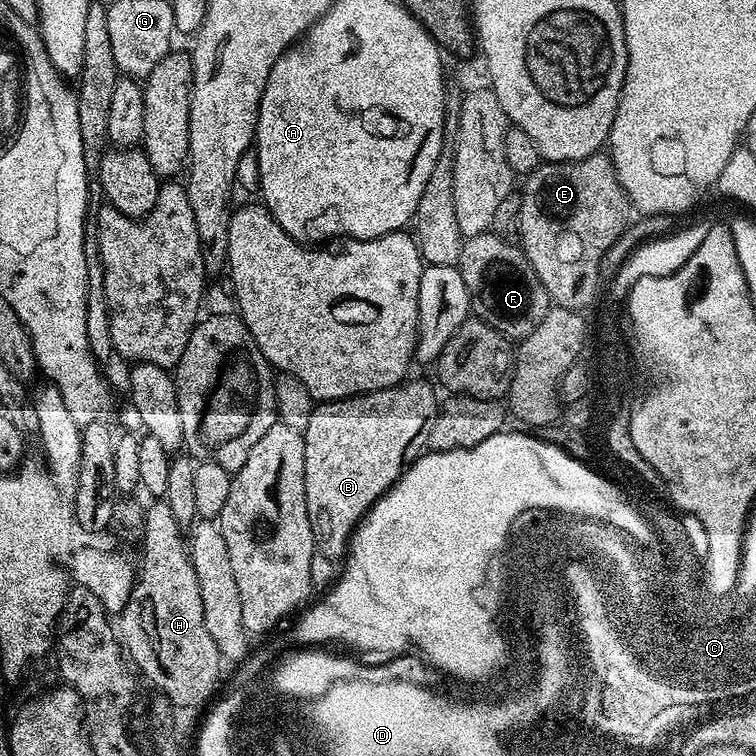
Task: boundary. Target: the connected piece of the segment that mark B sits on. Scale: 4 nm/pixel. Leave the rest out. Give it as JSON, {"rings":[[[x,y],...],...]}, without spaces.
{"rings":[[[405,379],[392,388],[364,392],[361,396],[320,402],[312,409],[310,426],[306,426],[304,431],[306,510],[318,551],[335,562],[345,555],[352,533],[357,524],[368,515],[373,504],[404,475],[416,461],[416,457],[425,451],[438,411],[437,389],[432,389],[424,380],[412,379]]]}

